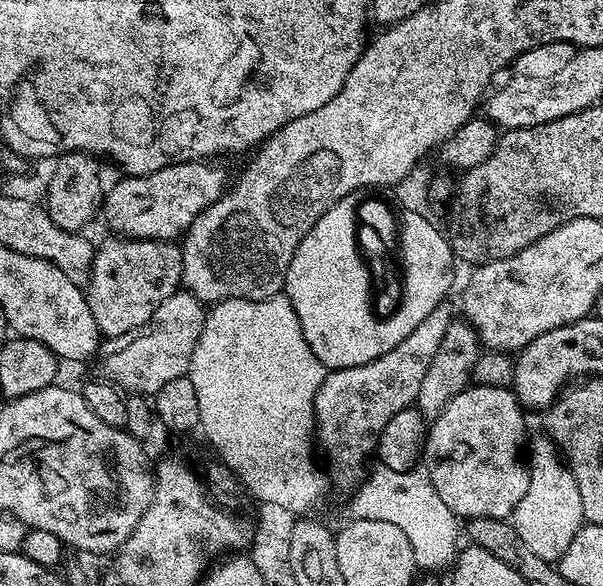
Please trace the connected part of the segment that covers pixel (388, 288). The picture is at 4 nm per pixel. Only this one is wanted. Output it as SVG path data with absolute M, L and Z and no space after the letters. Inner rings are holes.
M373 189L362 193L359 203L353 203L355 225L353 231L358 248L369 251L367 282L365 283L365 308L374 313L392 313L401 308L405 291L409 291L409 263L405 263L405 215L413 212L409 203L400 203L389 189Z

